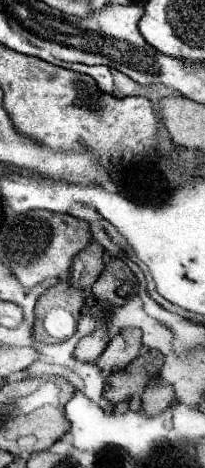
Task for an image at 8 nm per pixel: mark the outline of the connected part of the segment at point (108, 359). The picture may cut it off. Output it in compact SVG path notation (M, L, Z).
M137 328L121 330L121 334L117 334L109 342L107 350L101 354L99 366L103 368L105 374L123 370L133 358L137 358L141 346L143 346L141 344L141 330L137 330Z

